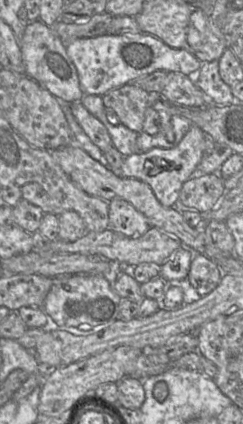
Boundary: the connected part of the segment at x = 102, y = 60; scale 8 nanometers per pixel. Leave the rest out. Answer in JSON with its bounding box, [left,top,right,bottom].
[66,33,201,96]

